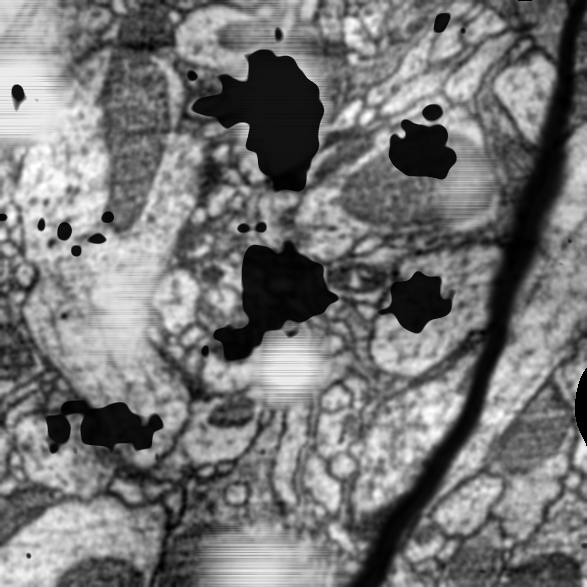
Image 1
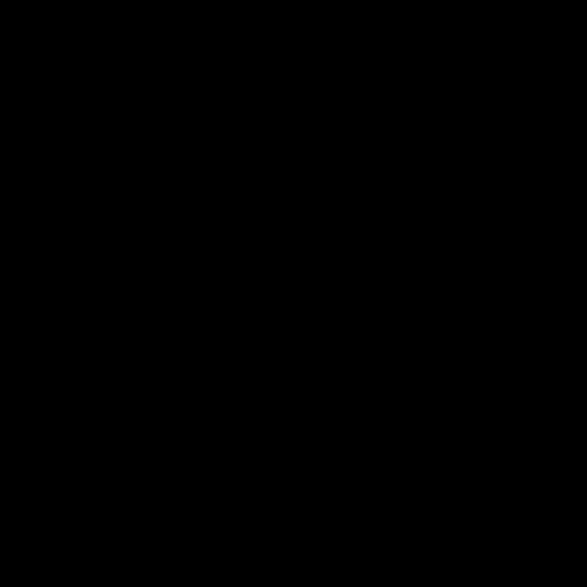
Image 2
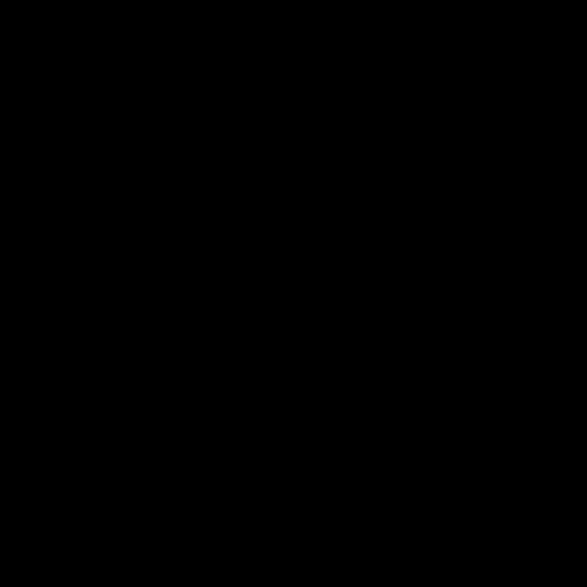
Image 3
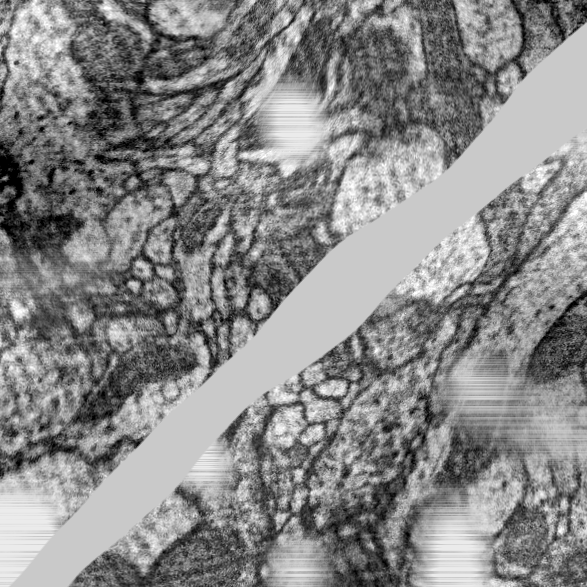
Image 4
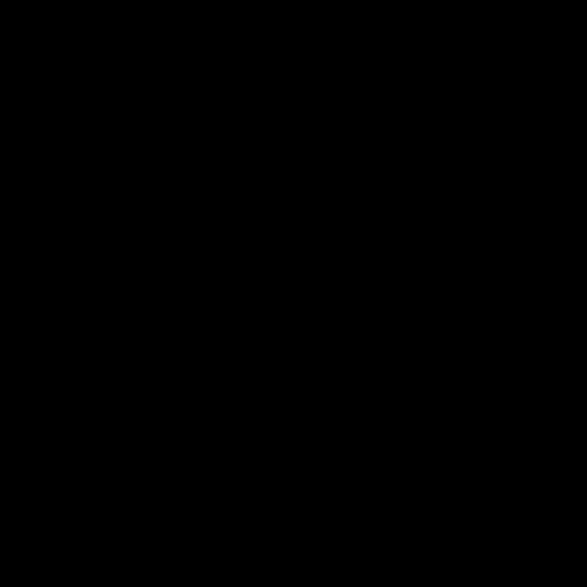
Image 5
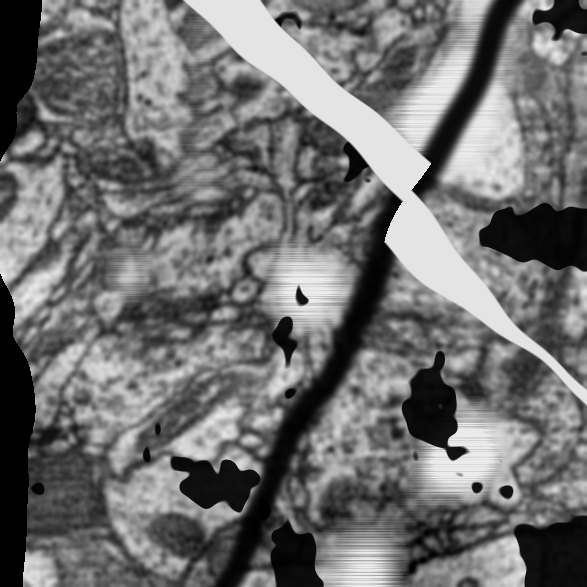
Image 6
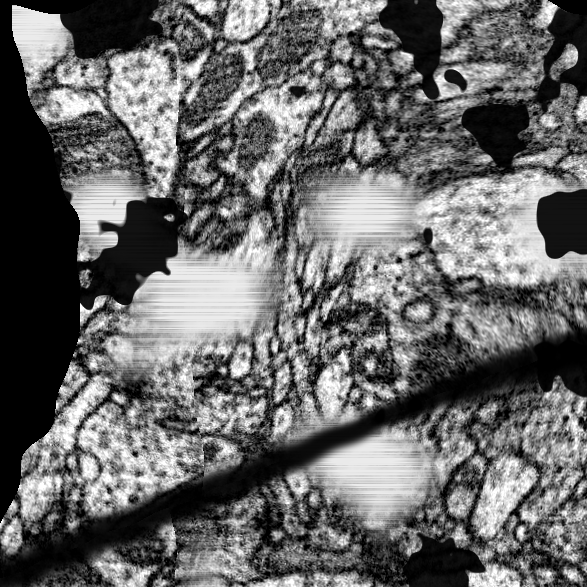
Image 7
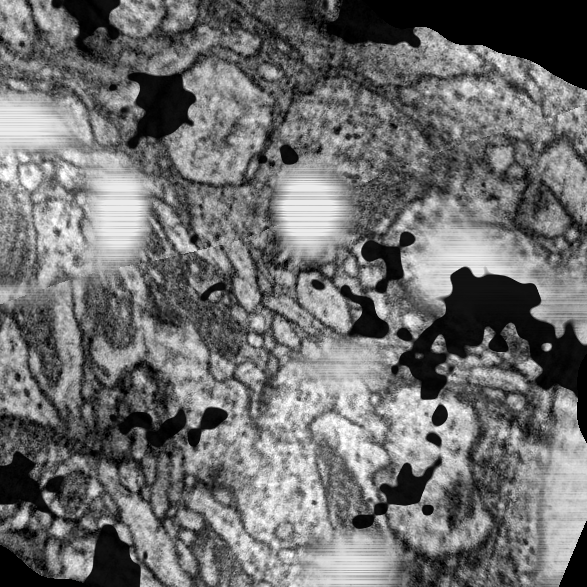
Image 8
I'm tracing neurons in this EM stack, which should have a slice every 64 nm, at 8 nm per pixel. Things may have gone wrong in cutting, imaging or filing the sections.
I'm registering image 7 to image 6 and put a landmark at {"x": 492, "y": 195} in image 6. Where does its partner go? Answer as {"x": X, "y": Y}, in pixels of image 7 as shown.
{"x": 536, "y": 292}

